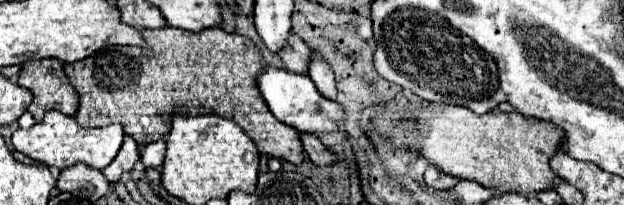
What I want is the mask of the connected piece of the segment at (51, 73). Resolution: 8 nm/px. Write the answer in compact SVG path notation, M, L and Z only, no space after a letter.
M43 58L25 62L17 84L33 92L33 102L29 112L37 122L43 120L47 110L61 110L69 116L75 114L79 96L69 84L69 78L63 72L63 64L57 58Z

